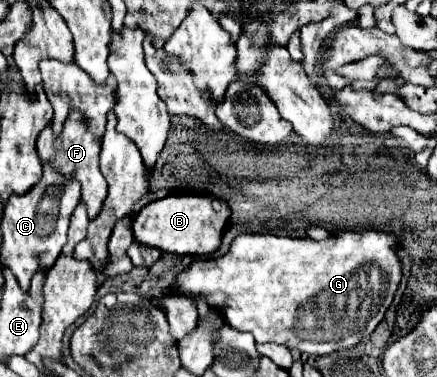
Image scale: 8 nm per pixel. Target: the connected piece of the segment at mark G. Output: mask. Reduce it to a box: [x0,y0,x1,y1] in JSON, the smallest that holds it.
[174,231,402,355]

